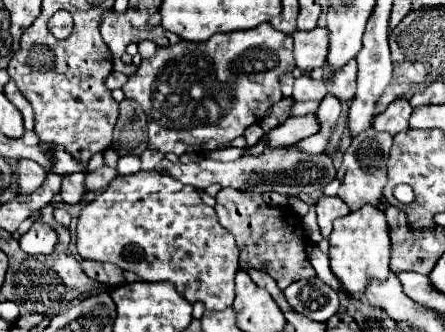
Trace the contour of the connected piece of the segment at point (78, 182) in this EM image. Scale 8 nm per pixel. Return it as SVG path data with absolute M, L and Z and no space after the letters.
M80 173L74 175L66 175L62 179L62 187L60 187L60 197L64 203L80 203L84 197L84 177Z

